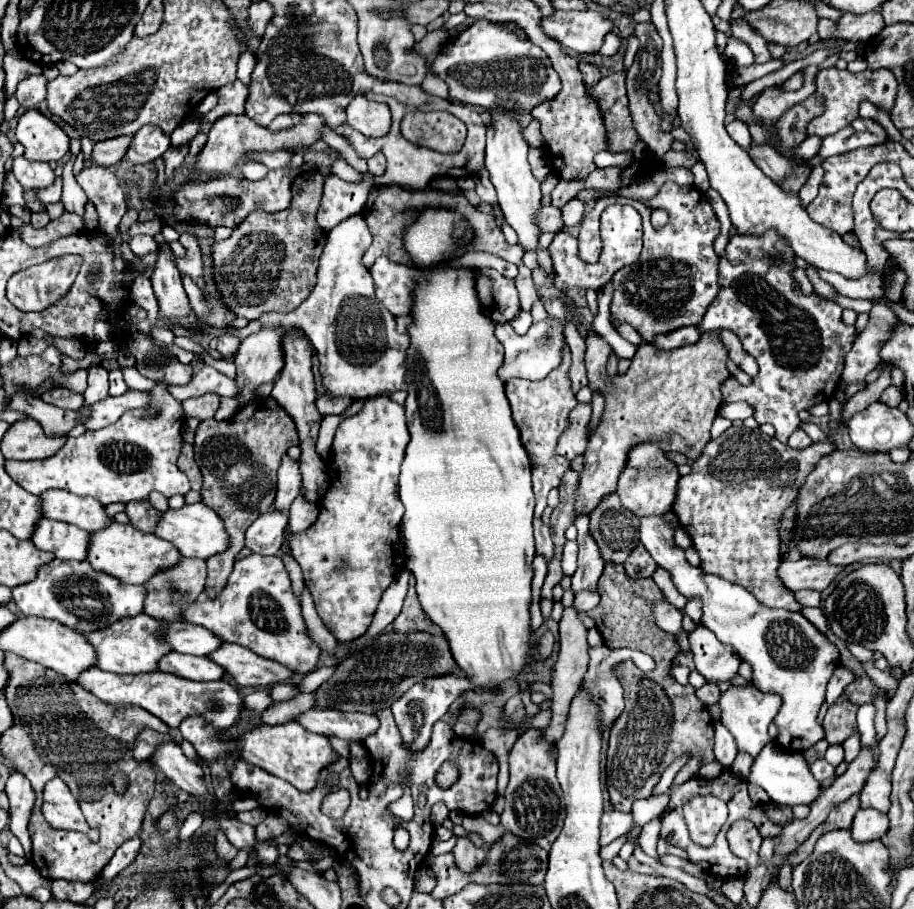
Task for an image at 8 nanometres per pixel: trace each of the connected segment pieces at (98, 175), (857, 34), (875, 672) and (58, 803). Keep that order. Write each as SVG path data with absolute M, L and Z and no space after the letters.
M90 167L82 169L76 175L76 181L80 183L88 199L96 205L100 231L104 231L110 239L116 239L118 223L128 211L126 195L118 181L118 175L108 167Z
M882 7L878 11L870 11L866 15L850 15L844 13L842 19L838 21L838 31L832 35L832 39L846 39L846 41L868 41L878 31L884 29L884 19L882 19Z
M870 661L868 665L864 665L864 669L866 669L868 677L870 677L882 691L884 691L884 689L892 689L892 691L896 691L898 683L888 675L888 671L880 671L880 669L876 669L876 667L874 667L874 661Z
M52 779L50 783L46 783L42 813L52 827L86 833L94 842L99 839L98 831L90 828L78 807L78 801L60 779Z

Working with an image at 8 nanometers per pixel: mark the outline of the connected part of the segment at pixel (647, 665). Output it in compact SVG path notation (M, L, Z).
M606 645L590 649L590 665L584 675L584 683L590 687L596 703L602 709L602 727L610 727L616 721L616 715L624 709L622 685L616 677L616 665L624 659L632 659L642 671L652 671L654 661L630 649L610 649Z

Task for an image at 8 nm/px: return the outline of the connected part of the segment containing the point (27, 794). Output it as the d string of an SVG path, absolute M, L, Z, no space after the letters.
M12 773L6 783L6 795L10 799L10 831L18 837L26 851L26 859L32 861L32 843L28 835L28 819L34 807L34 791L30 781L20 775Z

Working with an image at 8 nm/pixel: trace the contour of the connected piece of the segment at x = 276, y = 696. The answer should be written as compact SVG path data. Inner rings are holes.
M278 683L278 685L272 687L270 697L272 697L274 701L284 701L284 699L296 697L298 693L300 693L300 689L298 689L296 683Z

